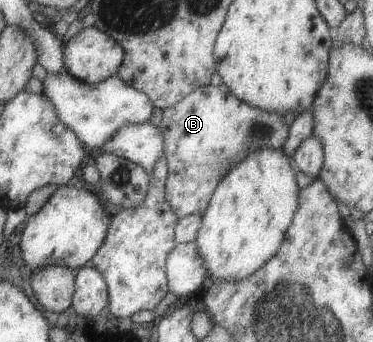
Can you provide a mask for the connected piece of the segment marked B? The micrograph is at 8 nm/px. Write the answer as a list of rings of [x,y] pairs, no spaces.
[[[223,83],[218,86],[209,84],[197,87],[195,91],[189,92],[189,95],[171,107],[163,109],[158,128],[163,137],[163,155],[167,165],[164,198],[177,219],[184,218],[189,214],[203,215],[215,187],[227,175],[227,172],[231,171],[232,167],[241,163],[241,159],[245,159],[249,153],[253,153],[257,149],[281,148],[287,139],[288,131],[282,115],[275,111],[261,111],[261,109],[251,107],[248,103],[237,99]]]

